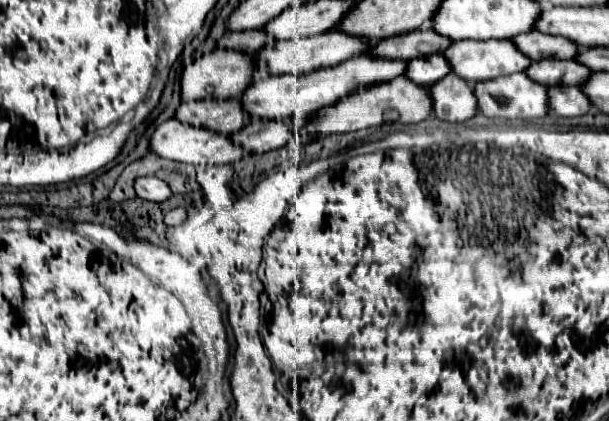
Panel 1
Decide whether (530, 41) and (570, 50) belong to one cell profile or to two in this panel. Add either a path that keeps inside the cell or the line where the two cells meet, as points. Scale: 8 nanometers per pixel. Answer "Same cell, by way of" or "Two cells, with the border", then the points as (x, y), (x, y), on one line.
Same cell, by way of (550, 45)

